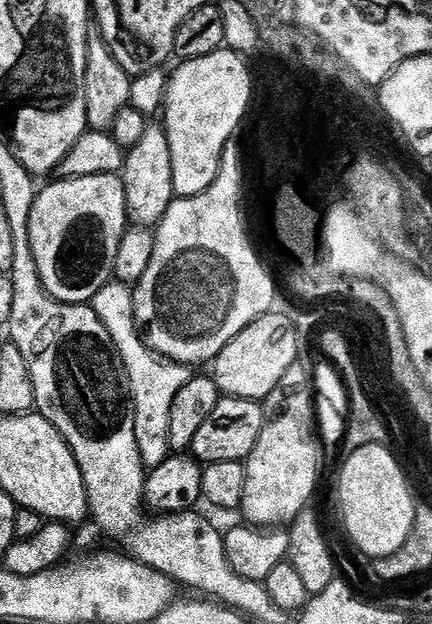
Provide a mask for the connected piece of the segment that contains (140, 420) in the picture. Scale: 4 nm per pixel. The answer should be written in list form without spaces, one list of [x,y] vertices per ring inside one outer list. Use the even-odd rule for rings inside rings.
[[[111,281],[92,298],[92,310],[100,317],[110,340],[116,345],[124,371],[128,373],[128,389],[134,412],[134,436],[138,440],[138,452],[144,458],[145,467],[162,464],[169,457],[168,425],[170,404],[174,396],[194,376],[193,371],[183,362],[172,362],[153,352],[144,342],[134,316],[133,291],[123,282]]]

